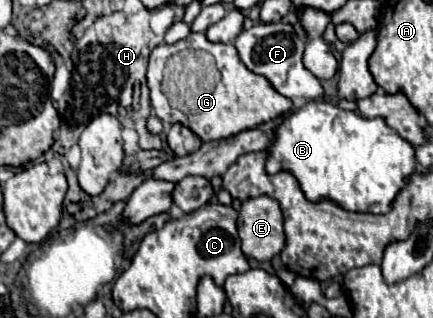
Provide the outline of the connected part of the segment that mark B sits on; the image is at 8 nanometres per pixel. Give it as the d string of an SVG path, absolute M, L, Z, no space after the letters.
M309 101L285 115L273 131L265 161L269 175L289 171L309 201L331 201L357 213L389 211L393 195L413 169L413 147L383 119L363 119L359 113L343 111L329 101Z

